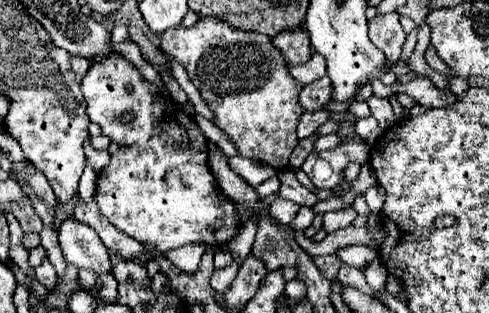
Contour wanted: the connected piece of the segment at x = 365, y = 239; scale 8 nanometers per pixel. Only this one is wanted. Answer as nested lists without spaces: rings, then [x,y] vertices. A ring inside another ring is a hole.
[[[377,224],[375,228],[367,228],[367,226],[361,226],[361,228],[357,228],[357,226],[347,226],[347,228],[343,228],[343,230],[337,230],[337,232],[333,232],[333,234],[327,234],[325,240],[317,242],[317,244],[321,245],[317,245],[313,240],[309,240],[303,230],[293,230],[293,236],[295,236],[295,242],[297,242],[308,255],[317,257],[333,254],[338,248],[348,245],[381,248],[383,238],[385,238],[385,232],[383,232],[381,224]]]

